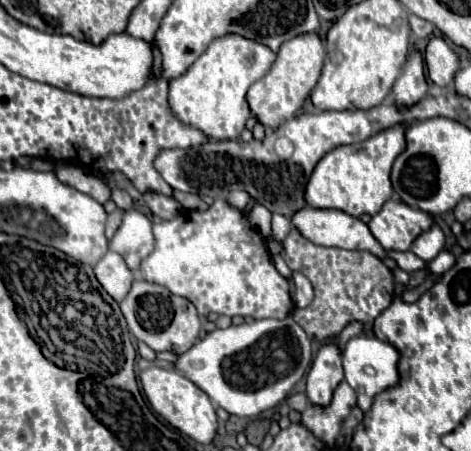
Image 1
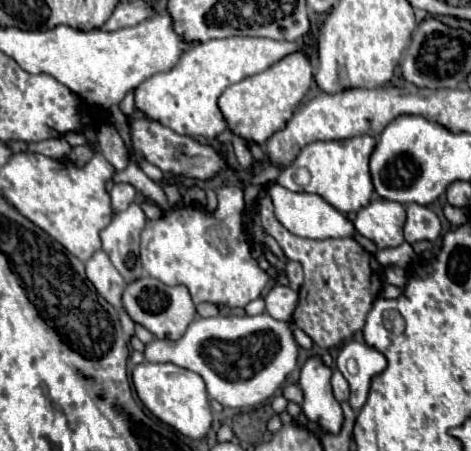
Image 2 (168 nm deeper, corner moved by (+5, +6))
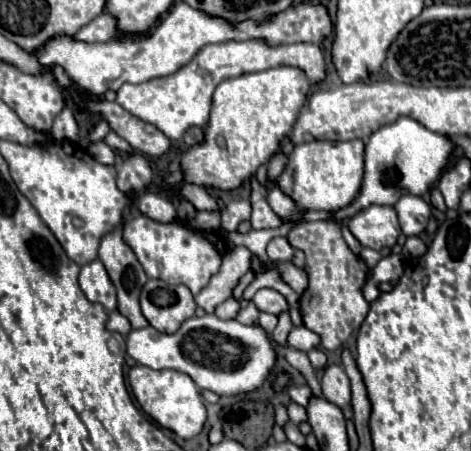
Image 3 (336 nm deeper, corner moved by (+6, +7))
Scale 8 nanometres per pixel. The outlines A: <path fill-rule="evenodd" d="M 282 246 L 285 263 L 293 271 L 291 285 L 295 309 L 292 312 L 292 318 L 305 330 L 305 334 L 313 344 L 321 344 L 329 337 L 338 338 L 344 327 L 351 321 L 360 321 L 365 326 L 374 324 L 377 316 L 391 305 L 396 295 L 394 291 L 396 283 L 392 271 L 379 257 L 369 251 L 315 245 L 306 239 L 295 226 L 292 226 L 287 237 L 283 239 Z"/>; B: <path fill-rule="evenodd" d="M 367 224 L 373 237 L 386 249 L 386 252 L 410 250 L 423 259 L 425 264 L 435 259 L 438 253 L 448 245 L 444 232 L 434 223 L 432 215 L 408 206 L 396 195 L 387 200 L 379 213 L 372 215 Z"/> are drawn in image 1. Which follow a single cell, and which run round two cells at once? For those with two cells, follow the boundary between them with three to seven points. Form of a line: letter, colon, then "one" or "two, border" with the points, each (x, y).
A: two, border (293, 272), (300, 272), (313, 288), (311, 302), (307, 306), (295, 308)
B: two, border (434, 223), (410, 245), (410, 249)

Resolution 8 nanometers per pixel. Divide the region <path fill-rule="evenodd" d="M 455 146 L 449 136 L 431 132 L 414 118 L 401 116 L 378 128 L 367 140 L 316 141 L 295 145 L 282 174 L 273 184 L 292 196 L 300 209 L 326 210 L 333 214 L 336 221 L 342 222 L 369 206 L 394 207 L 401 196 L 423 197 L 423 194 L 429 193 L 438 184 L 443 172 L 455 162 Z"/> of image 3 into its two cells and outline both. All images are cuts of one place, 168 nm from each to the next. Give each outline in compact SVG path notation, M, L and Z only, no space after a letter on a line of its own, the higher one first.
M401 116L391 124L381 126L365 140L364 177L359 195L347 208L333 213L334 219L342 222L369 206L394 207L401 196L405 195L423 197L438 184L443 172L455 162L455 146L449 136L431 132L409 116Z
M364 139L306 142L294 147L294 150L288 156L288 162L282 174L278 176L273 184L279 186L289 196L292 196L293 200L297 201L300 209L326 210L333 214L338 210L347 208L349 204L355 201L361 190L364 177Z

